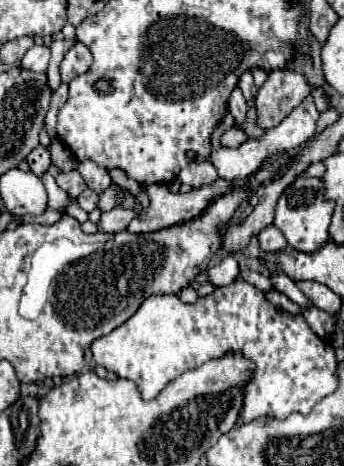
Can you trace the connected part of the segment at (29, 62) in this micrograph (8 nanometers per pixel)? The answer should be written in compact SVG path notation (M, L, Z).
M34 45L22 57L20 67L28 69L28 71L46 71L48 69L48 61L50 61L50 49L46 45Z

